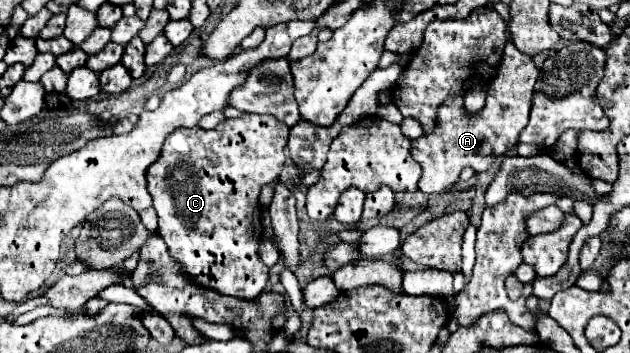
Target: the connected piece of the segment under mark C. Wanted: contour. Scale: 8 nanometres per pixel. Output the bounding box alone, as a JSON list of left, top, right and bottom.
[146,114,290,300]

